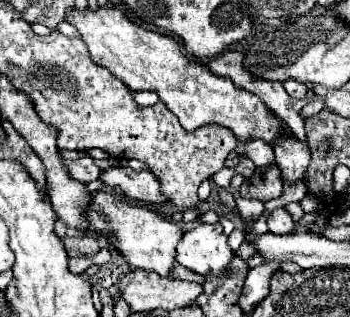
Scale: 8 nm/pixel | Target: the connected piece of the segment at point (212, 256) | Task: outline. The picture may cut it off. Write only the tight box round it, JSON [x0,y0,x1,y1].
[176,223,234,277]

